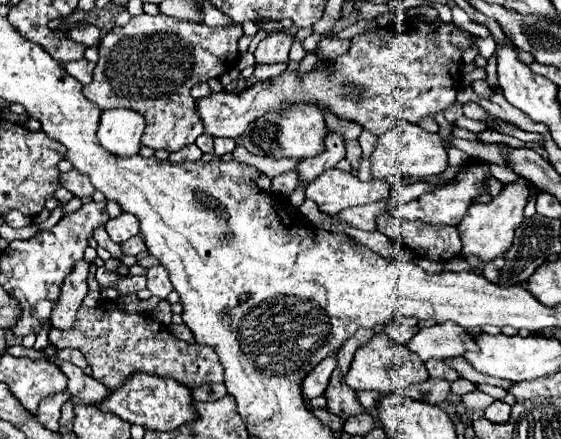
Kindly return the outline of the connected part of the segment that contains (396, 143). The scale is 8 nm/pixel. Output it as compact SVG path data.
M399 122L395 128L381 134L375 152L371 154L371 176L379 180L391 176L403 176L403 178L441 176L447 166L449 166L447 150L443 146L441 136L425 132L423 128L411 122Z

